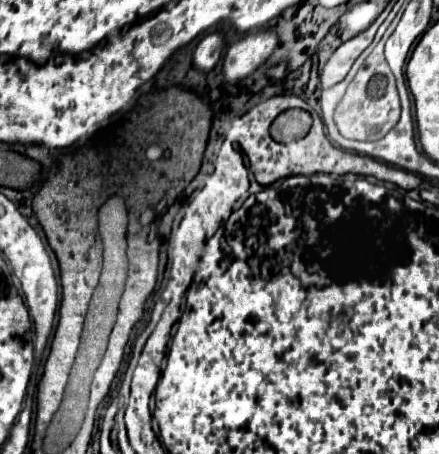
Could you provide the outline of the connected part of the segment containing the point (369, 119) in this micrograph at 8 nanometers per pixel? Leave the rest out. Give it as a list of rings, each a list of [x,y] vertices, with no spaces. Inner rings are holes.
[[[380,40],[372,50],[372,54],[364,60],[354,80],[350,82],[344,98],[340,100],[334,112],[334,122],[344,138],[378,140],[384,138],[396,126],[398,118],[400,118],[400,98],[396,90],[396,80],[384,60],[384,40]]]

